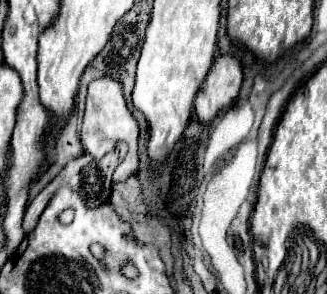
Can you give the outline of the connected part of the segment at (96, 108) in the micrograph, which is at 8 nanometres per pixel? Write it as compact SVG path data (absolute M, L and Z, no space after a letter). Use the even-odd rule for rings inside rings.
M101 77L91 81L89 95L87 95L87 107L85 107L85 119L81 127L81 143L87 153L95 155L95 159L103 159L109 151L117 151L121 157L121 163L115 167L113 181L127 181L137 167L139 167L139 155L137 155L137 141L139 141L139 125L131 111L127 109L121 83L113 77ZM119 145L123 145L123 151L119 151Z

